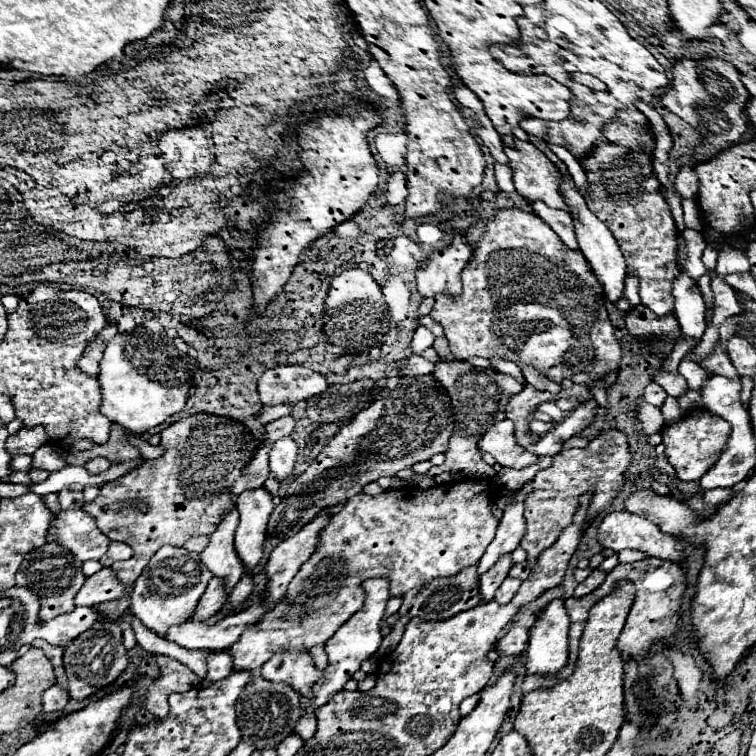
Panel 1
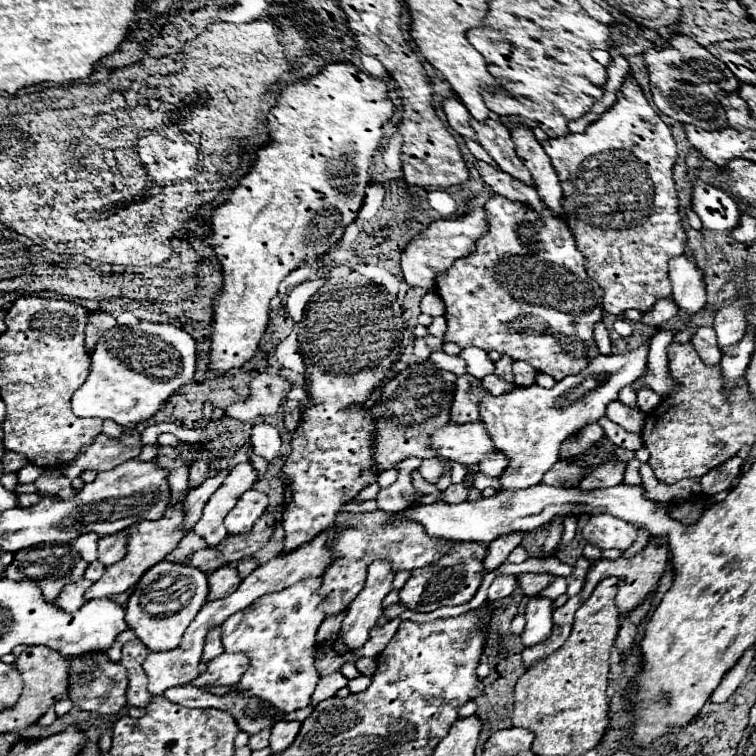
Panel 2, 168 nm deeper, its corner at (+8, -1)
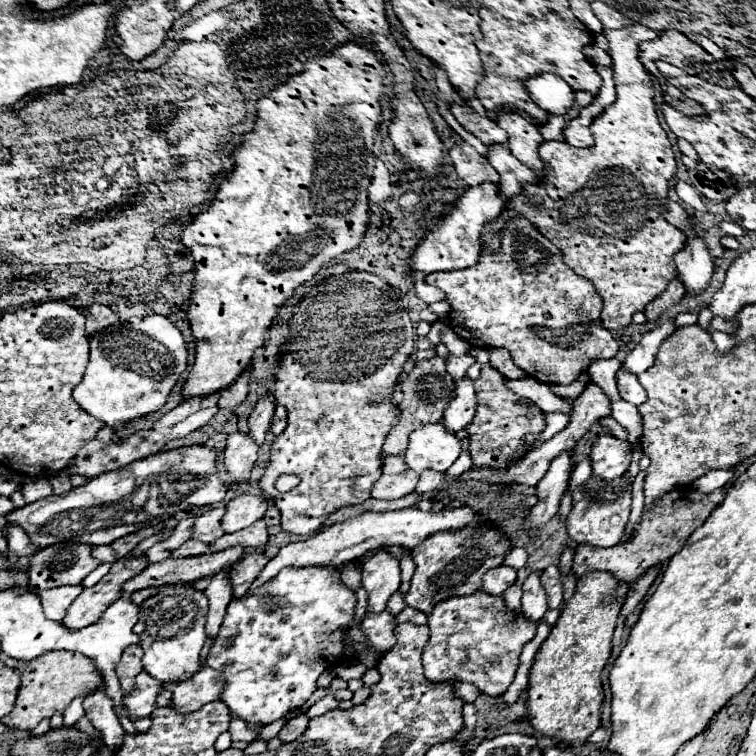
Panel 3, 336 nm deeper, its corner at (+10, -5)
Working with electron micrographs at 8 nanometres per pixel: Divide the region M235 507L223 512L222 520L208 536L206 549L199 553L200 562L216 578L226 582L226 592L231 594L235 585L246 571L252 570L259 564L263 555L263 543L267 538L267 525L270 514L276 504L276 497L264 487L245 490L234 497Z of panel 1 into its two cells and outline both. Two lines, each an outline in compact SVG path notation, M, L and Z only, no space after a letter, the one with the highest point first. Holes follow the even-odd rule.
M262 486L259 489L245 490L234 500L239 513L235 550L246 571L249 571L257 567L262 558L268 520L276 504L276 497Z
M236 507L223 512L222 520L219 520L215 530L208 536L206 549L199 553L203 566L216 578L225 580L227 594L231 594L246 572L235 550L235 531L238 523L239 513Z

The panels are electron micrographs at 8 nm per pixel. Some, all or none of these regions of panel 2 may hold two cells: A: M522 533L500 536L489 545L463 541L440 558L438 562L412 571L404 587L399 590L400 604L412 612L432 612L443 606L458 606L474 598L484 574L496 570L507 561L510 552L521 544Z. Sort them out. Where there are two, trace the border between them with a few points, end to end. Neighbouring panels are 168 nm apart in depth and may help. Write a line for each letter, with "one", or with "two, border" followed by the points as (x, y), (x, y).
A: two, border (487, 545), (482, 561), (485, 573)

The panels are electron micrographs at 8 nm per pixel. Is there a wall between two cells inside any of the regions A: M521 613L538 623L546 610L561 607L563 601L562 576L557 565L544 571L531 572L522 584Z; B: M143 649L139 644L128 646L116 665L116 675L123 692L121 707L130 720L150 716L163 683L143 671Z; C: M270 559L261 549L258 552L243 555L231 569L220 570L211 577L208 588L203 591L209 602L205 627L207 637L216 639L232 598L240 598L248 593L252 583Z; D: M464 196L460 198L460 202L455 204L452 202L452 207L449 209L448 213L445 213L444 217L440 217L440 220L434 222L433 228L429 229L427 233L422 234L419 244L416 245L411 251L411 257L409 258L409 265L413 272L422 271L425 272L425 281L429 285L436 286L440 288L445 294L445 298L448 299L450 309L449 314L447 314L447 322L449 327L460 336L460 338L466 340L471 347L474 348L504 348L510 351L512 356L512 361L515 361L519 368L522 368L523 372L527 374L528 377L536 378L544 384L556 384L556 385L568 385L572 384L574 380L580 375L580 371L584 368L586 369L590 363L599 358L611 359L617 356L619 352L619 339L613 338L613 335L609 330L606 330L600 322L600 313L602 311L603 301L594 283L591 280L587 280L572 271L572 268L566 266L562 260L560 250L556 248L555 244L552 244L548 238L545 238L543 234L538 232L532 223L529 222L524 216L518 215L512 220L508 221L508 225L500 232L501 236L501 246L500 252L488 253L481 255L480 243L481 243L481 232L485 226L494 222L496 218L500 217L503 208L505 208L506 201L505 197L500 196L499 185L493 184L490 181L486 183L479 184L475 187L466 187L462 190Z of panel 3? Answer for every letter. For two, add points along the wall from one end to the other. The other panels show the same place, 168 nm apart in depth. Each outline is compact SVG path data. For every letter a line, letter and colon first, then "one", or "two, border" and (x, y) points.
A: two, border (543, 571), (540, 574), (540, 582), (545, 591), (546, 604), (549, 608)
B: two, border (142, 670), (135, 677), (134, 686), (129, 691), (123, 693)
C: two, border (229, 569), (228, 578), (233, 596)
D: two, border (480, 254), (478, 260), (467, 267), (446, 271), (432, 271), (426, 274)

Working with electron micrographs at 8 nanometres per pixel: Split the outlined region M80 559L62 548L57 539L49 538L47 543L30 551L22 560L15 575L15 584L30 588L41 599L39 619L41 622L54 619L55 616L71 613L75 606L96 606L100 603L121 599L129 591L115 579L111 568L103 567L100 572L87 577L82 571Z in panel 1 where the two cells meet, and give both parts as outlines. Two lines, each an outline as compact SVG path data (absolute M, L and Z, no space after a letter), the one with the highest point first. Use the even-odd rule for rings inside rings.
M49 538L47 543L43 543L42 546L25 555L16 572L15 584L30 588L40 596L39 619L41 622L74 611L74 598L87 579L87 575L84 575L82 571L82 563L83 561L76 559L74 554L70 554L70 551L62 548L62 544L54 538Z
M103 567L100 572L87 577L74 598L75 606L96 606L100 603L121 599L129 591L115 579L111 568Z

